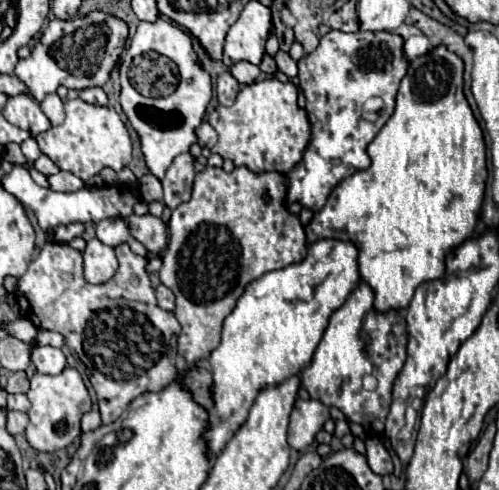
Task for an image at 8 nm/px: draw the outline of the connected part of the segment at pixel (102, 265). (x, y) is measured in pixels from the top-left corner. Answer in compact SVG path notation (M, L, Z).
M98 239L88 241L84 249L84 277L88 283L106 283L114 277L118 269L118 259L112 247Z

